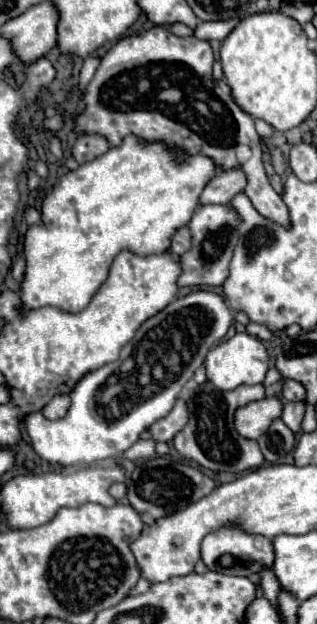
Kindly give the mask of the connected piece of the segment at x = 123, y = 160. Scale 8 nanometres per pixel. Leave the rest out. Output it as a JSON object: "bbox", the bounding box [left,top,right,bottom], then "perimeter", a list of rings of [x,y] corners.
{"bbox":[20,136,216,314],"perimeter":[[[126,136],[124,142],[118,146],[118,148],[110,148],[104,156],[98,156],[96,160],[90,160],[88,164],[82,164],[78,170],[72,170],[72,172],[66,172],[56,184],[54,188],[44,196],[42,200],[42,210],[40,210],[40,216],[42,216],[42,226],[28,226],[26,234],[24,234],[24,258],[26,258],[26,270],[24,270],[24,278],[20,282],[20,300],[22,300],[22,306],[20,306],[20,314],[26,314],[30,310],[36,310],[36,308],[42,308],[42,306],[54,306],[58,310],[64,310],[68,314],[76,314],[80,310],[84,310],[90,302],[90,298],[94,296],[94,292],[98,290],[98,286],[106,280],[108,276],[108,268],[114,260],[114,256],[120,252],[120,250],[130,250],[132,254],[136,256],[150,256],[150,254],[160,254],[164,250],[168,250],[168,244],[170,244],[170,238],[172,234],[180,228],[180,226],[186,226],[188,220],[192,218],[194,210],[198,208],[198,196],[204,188],[204,184],[216,174],[216,166],[212,164],[212,160],[208,160],[206,156],[192,156],[188,158],[188,162],[178,162],[176,160],[176,154],[168,148],[164,148],[164,144],[142,144],[136,136]]]}

